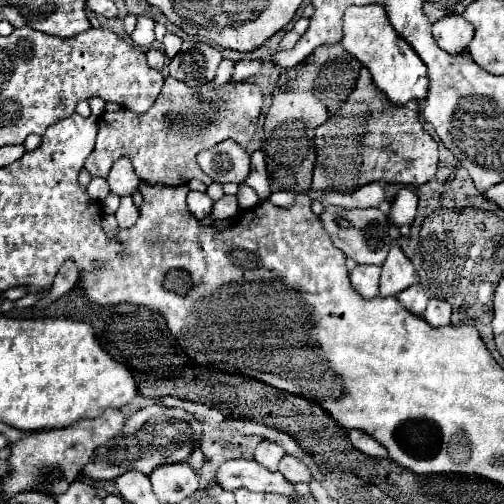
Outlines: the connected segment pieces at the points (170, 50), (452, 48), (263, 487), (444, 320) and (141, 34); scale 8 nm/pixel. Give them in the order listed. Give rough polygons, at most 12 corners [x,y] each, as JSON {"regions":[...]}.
{"regions":[[[164,36],[162,46],[168,58],[180,52],[182,38]],[[464,16],[432,24],[438,48],[452,56],[466,54],[474,28]],[[254,460],[222,464],[226,490],[250,488],[298,500],[294,484]],[[432,298],[424,310],[424,320],[434,326],[448,326],[452,306]],[[138,16],[130,38],[142,48],[154,42],[154,20]]]}

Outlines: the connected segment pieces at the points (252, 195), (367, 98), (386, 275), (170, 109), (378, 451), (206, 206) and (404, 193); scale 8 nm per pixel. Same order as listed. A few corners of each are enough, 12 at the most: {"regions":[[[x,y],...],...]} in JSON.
{"regions":[[[246,184],[237,195],[242,209],[254,208],[260,199]],[[360,68],[316,128],[312,190],[422,186],[438,144],[418,102],[392,104]],[[392,246],[382,264],[380,296],[418,284],[410,258]],[[168,76],[146,114],[100,116],[84,168],[130,156],[144,182],[182,186],[198,152],[248,146],[258,84],[186,88]],[[348,430],[354,448],[372,458],[386,458],[386,448],[362,430]],[[190,192],[188,208],[198,220],[212,212],[214,202],[204,192]],[[402,188],[392,202],[388,220],[412,224],[418,194]]]}

